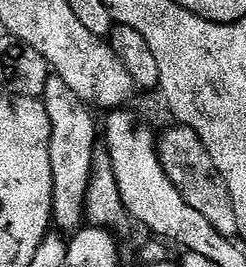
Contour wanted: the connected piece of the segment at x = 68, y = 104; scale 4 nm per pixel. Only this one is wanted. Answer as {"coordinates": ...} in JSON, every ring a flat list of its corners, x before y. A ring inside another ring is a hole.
{"coordinates":[[50,75,40,100,47,107,47,119,51,119,51,179,53,180,52,224,62,234,72,235,82,228,85,221,87,187,93,170,93,155,97,143,95,133,99,121,93,118,94,110,63,79]]}

